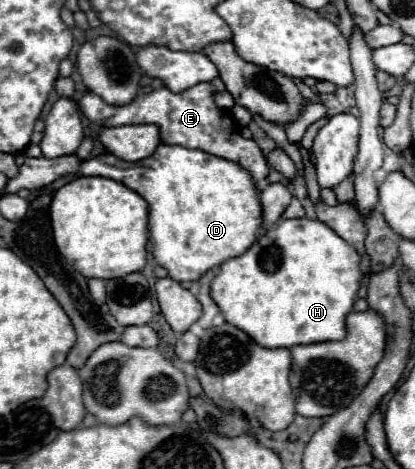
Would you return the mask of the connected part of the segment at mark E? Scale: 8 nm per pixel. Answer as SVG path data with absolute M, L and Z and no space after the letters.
M201 82L179 94L163 86L159 90L139 94L131 104L111 106L111 104L105 104L97 94L85 92L77 100L77 106L91 122L99 126L115 128L115 126L125 126L125 124L157 124L161 128L163 144L179 144L185 148L197 148L213 156L239 162L243 168L251 172L255 184L259 184L259 180L265 180L269 172L269 168L265 166L267 164L265 156L261 154L257 142L251 138L243 138L240 127L234 119L227 112L217 108L213 94L215 94L215 88L211 82Z

